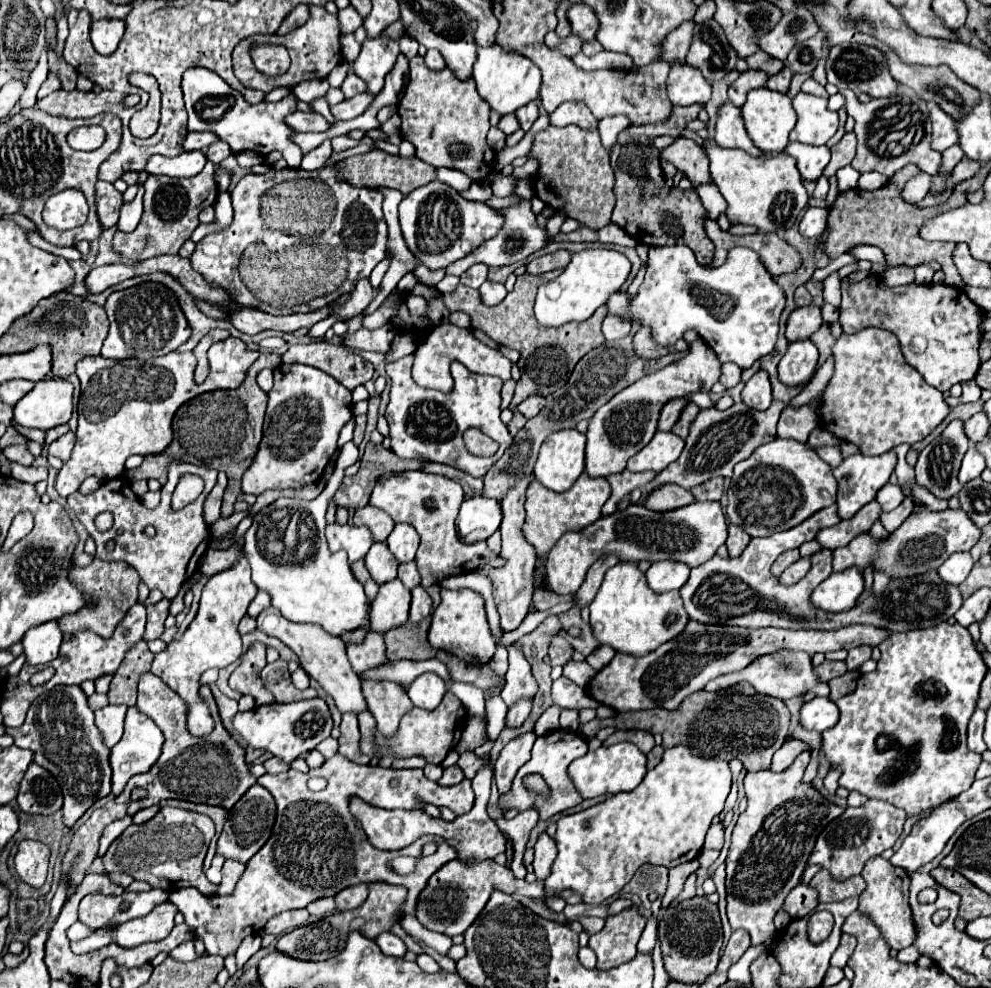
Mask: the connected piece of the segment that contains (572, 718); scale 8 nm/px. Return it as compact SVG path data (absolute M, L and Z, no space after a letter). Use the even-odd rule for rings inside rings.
M575 709L561 711L559 723L561 723L561 729L565 729L565 731L577 731L577 727L579 727L579 715L577 715L577 711Z

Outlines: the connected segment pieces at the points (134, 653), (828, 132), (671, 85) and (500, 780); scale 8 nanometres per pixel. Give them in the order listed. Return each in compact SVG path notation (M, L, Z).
M145 641L137 643L127 653L127 659L123 659L119 671L113 675L113 681L111 681L111 687L109 687L109 693L107 693L111 705L117 705L117 703L123 703L123 705L129 705L129 707L135 705L139 677L143 673L151 671L153 657L155 655L149 651Z
M797 93L793 97L793 109L797 113L797 125L791 131L791 141L809 145L825 145L837 131L837 113L827 109L827 99Z
M675 61L667 77L667 95L673 105L707 103L711 99L711 83L697 67Z
M527 731L523 735L511 739L499 753L499 757L495 761L495 783L499 787L499 793L507 791L507 787L511 787L515 771L519 771L519 767L523 763L527 763L527 759L531 757L531 747L533 747L535 739L537 739L537 735L533 731Z

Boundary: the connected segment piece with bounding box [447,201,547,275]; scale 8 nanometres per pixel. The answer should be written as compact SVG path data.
M521 201L517 207L509 207L509 209L501 209L503 215L505 215L505 227L503 231L499 231L499 235L495 235L493 239L489 239L487 243L479 245L475 251L471 251L467 257L451 263L447 267L447 273L451 275L461 275L463 271L467 271L473 263L485 263L485 265L511 265L511 263L517 263L521 259L525 259L527 255L531 255L533 251L545 247L547 243L547 235L543 231L543 227L539 227L537 223L537 217L535 213L531 211L531 203L527 201Z

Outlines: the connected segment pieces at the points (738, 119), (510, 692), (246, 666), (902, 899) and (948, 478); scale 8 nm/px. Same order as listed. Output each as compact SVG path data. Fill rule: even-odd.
M725 103L721 109L719 109L719 119L717 119L717 125L715 125L715 143L723 149L743 149L747 151L749 155L753 157L761 157L761 155L767 155L763 151L759 151L751 137L747 135L747 129L745 129L745 123L743 123L743 117L739 111L735 111L739 107L735 107L733 103Z
M509 645L507 649L509 649L509 671L505 675L505 687L501 691L501 699L505 701L507 707L513 707L521 699L531 699L537 693L537 683L521 651L513 645Z
M253 643L247 653L243 653L239 667L231 673L229 677L229 687L243 693L251 695L255 699L255 705L269 705L275 703L275 697L271 691L263 687L263 681L259 677L261 669L265 667L265 645L263 643Z
M876 856L865 863L861 877L865 879L867 887L859 895L859 913L867 915L873 921L891 949L899 951L903 947L909 947L915 941L915 929L909 909L909 874L903 868L893 866L887 859Z
M961 419L951 421L945 431L937 437L937 441L933 441L931 445L927 445L921 453L919 453L919 461L915 465L915 475L919 485L925 485L927 489L931 489L937 497L941 499L949 499L953 495L959 493L961 485L957 481L957 473L961 467L961 459L969 449L969 437L965 435L965 423Z

